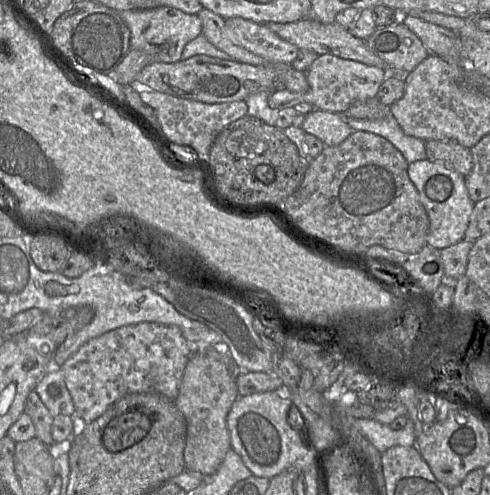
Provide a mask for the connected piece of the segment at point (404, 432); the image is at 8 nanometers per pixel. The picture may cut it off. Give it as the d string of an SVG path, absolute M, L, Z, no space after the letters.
M407 418L405 427L399 431L393 431L389 425L381 424L374 419L357 419L354 427L379 453L393 446L415 445L414 425L409 418Z

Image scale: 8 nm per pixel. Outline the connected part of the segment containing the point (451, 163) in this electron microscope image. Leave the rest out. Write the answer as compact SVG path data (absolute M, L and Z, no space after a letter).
M427 140L425 150L428 160L444 163L463 177L467 177L473 168L471 150L454 140Z

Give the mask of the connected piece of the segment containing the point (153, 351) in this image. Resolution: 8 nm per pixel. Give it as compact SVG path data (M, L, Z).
M155 322L123 326L89 340L67 359L61 368L75 407L75 418L80 424L90 423L117 400L131 393L155 392L174 400L178 395L181 379L191 355L192 346L177 326Z

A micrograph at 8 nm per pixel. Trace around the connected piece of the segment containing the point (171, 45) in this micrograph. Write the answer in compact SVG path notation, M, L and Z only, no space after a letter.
M170 6L145 10L118 11L131 32L130 49L144 52L153 62L174 63L181 60L185 45L202 33L198 14L188 14Z

